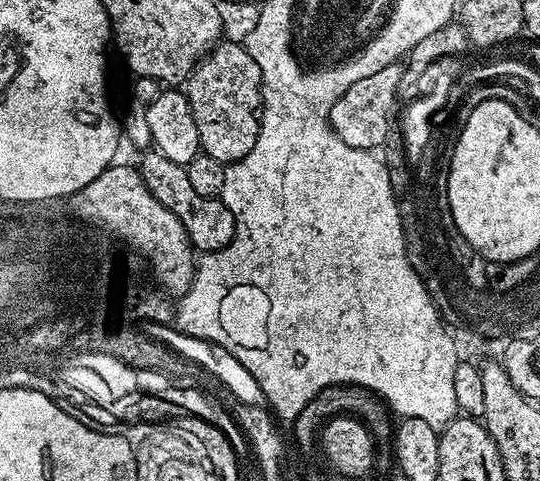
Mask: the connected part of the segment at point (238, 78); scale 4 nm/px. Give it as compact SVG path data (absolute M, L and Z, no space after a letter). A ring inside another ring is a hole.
M223 40L199 61L184 82L184 92L196 119L201 152L221 165L233 165L256 147L262 111L262 76L245 44Z

